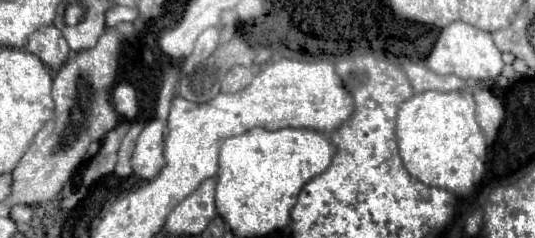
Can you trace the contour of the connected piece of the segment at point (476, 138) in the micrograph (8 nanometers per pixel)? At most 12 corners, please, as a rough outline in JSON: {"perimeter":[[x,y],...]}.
{"perimeter":[[467,90],[403,102],[403,166],[427,186],[469,196],[487,142]]}

